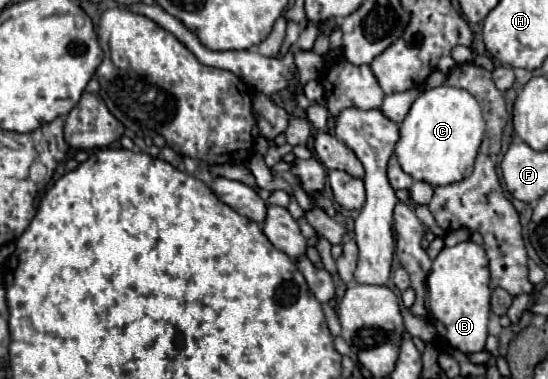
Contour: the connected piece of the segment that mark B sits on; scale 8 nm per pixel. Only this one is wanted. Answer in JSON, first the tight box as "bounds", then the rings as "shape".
{"bounds":[426,241,490,353],"shape":[[[472,241],[458,243],[456,247],[444,247],[432,263],[432,271],[426,281],[430,297],[430,313],[436,319],[436,327],[442,339],[462,353],[476,353],[484,349],[488,337],[488,313],[490,313],[490,289],[488,289],[488,257],[484,249]]]}

